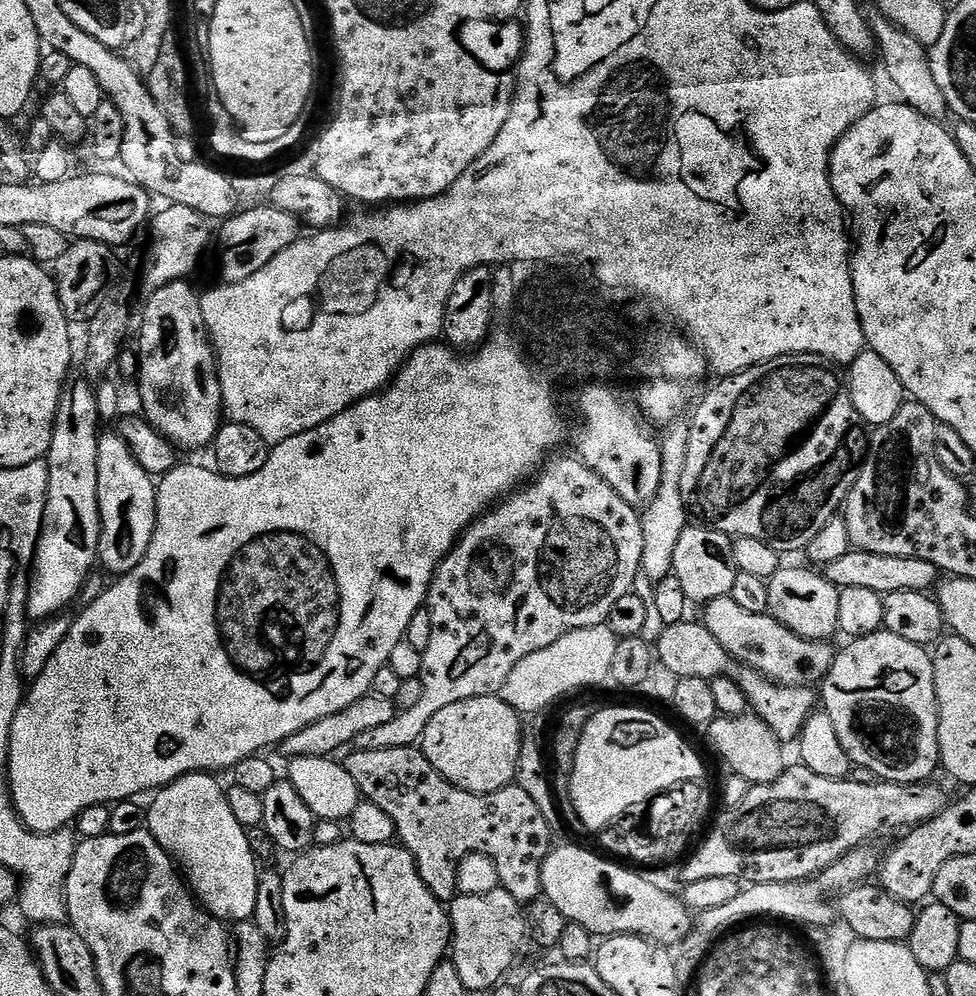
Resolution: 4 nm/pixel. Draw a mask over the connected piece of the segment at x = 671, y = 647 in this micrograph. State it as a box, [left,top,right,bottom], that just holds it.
[654,622,818,742]

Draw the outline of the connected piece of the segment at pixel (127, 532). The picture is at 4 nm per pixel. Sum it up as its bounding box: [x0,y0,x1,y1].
[98,434,156,578]

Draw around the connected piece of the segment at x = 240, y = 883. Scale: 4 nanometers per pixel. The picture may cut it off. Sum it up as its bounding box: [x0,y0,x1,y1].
[146,772,260,922]

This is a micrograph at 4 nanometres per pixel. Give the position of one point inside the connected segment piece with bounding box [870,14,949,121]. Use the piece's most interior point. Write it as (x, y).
(908, 64)

